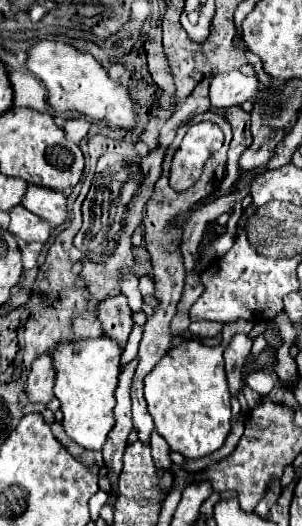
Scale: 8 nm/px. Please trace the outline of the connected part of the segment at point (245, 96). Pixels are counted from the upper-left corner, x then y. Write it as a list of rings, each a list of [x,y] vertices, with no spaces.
[[[239,71],[219,73],[211,79],[209,85],[209,97],[215,109],[229,109],[241,105],[251,97],[255,97],[255,93],[257,93],[257,79],[253,75],[247,77]]]

